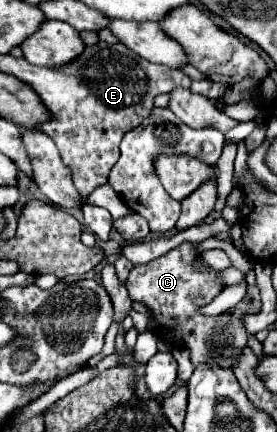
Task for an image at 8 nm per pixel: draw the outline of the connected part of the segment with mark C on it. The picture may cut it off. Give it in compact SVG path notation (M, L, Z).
M183 242L165 256L149 264L135 266L127 278L129 296L151 310L155 336L159 334L159 338L171 344L171 348L187 348L193 354L193 366L199 366L199 362L219 362L219 366L233 370L235 358L243 348L247 348L249 332L241 314L225 312L219 316L207 316L199 312L201 306L209 304L223 290L223 282L219 272L209 270L209 266L205 270L197 270L195 260L201 260L197 244Z

